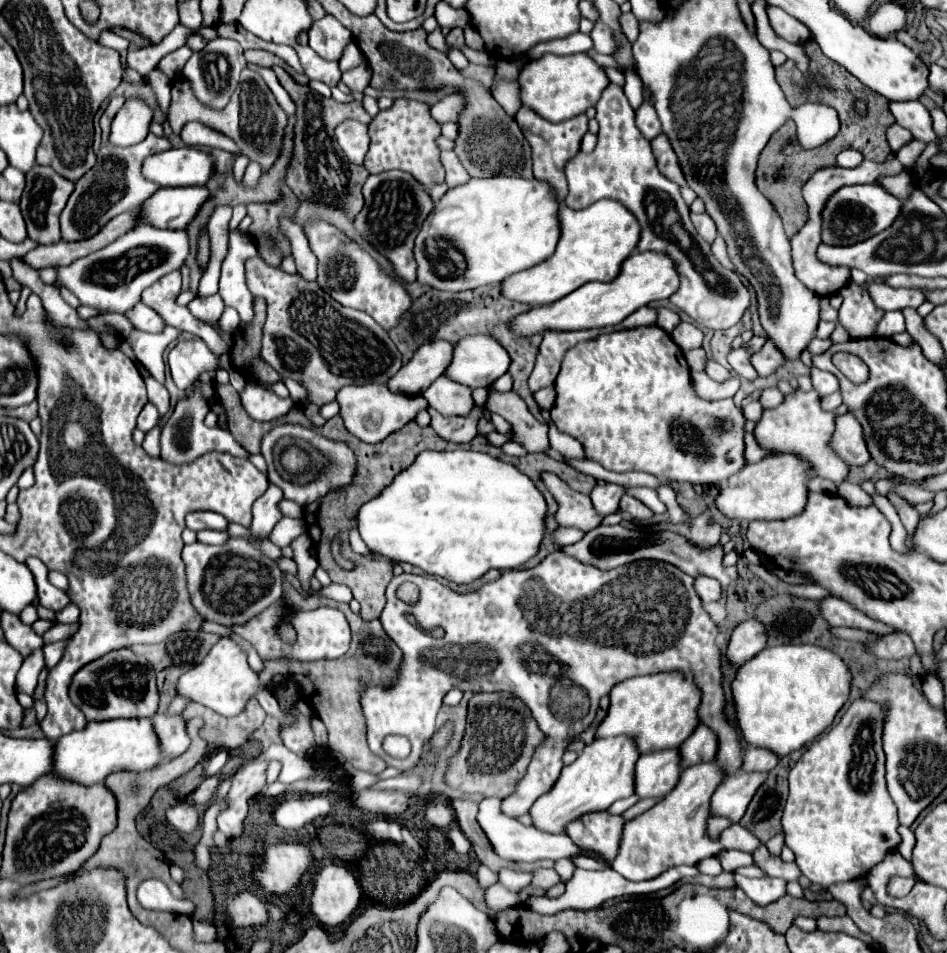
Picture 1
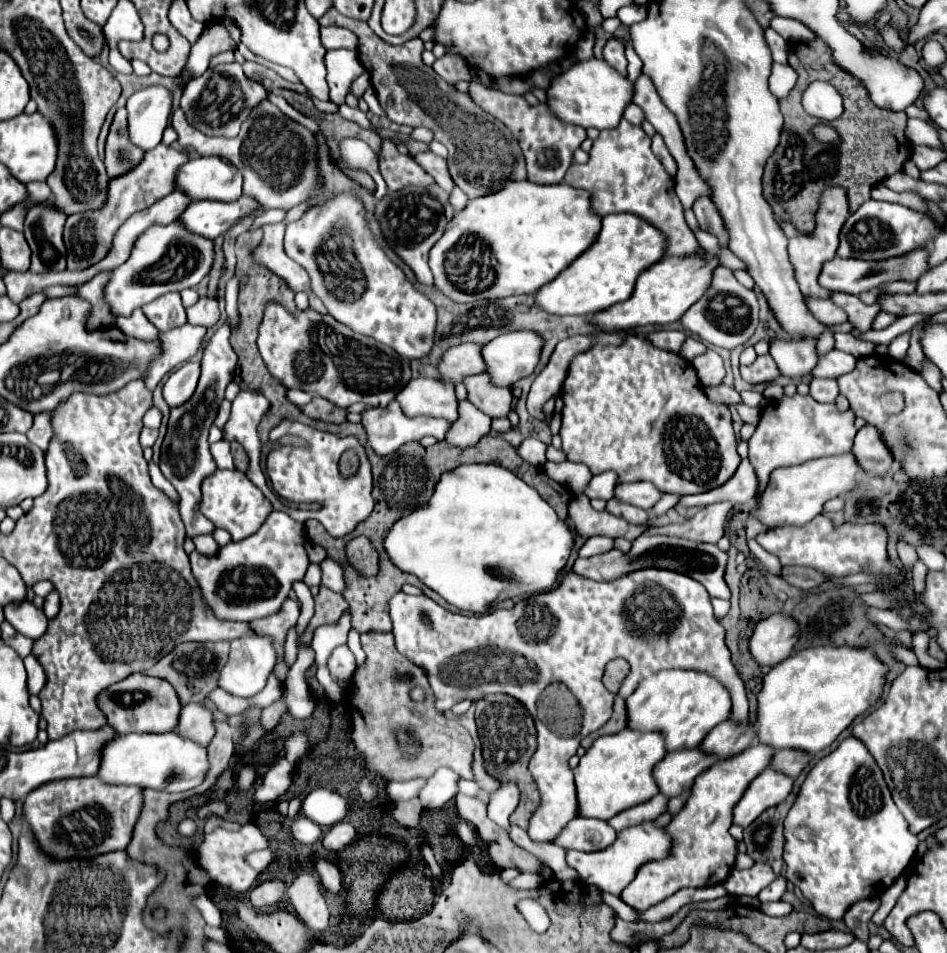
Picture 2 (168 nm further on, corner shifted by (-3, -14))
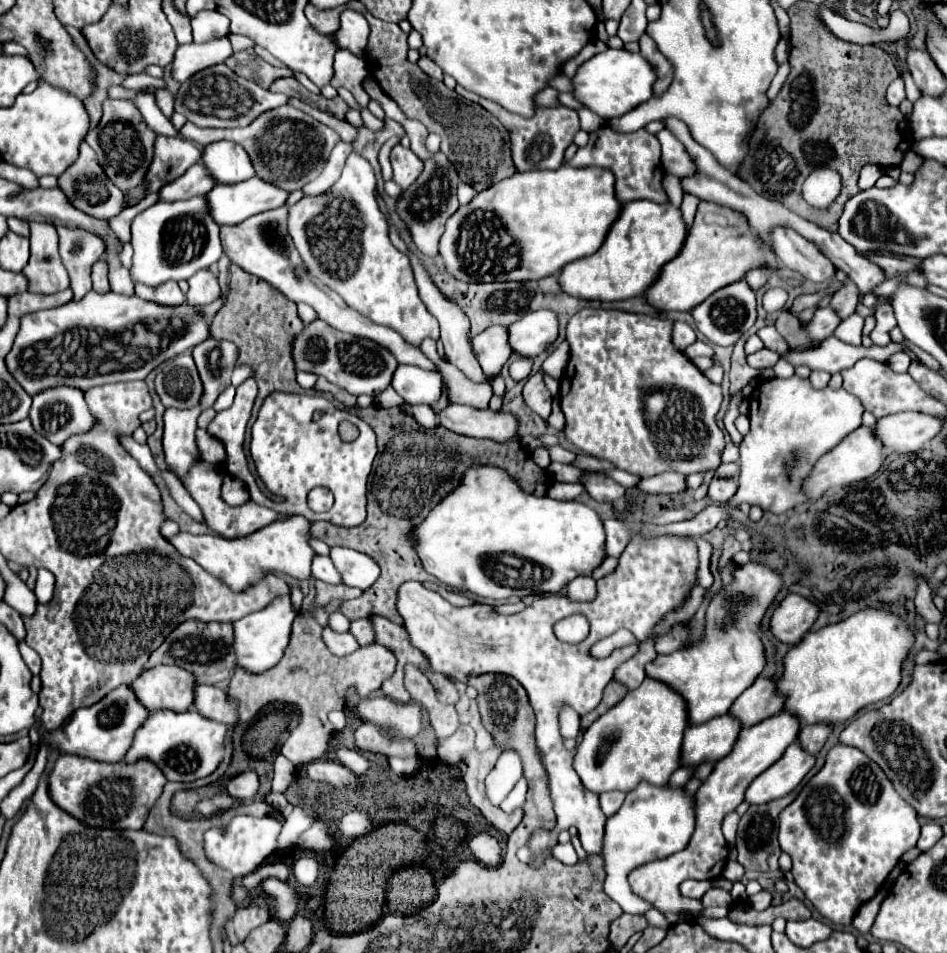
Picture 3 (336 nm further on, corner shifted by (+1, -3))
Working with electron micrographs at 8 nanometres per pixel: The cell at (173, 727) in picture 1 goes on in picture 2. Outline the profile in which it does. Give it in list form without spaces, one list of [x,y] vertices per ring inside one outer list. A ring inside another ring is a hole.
[[[203,704],[183,706],[175,732],[183,734],[183,738],[201,738],[199,744],[207,746],[215,734],[211,712]]]

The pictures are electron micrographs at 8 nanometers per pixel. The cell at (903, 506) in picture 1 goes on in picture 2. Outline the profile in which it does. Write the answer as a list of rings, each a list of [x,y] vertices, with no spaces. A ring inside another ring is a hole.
[[[917,560],[917,562],[911,566],[911,570],[905,570],[905,572],[911,572],[911,576],[913,576],[913,586],[915,586],[915,590],[917,590],[917,592],[921,592],[921,590],[923,590],[923,586],[925,586],[927,566],[925,566],[921,560]]]

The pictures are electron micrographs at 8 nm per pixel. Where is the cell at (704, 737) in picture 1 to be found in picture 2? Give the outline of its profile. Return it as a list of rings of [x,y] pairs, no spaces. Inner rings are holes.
[[[725,720],[705,736],[705,740],[701,742],[699,748],[703,752],[723,760],[723,758],[729,758],[729,756],[743,752],[751,744],[753,738],[755,738],[753,724],[749,724],[749,722],[737,724],[737,722]]]

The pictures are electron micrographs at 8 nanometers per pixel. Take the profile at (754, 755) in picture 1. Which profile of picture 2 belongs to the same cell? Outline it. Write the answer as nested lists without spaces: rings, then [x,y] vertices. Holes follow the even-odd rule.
[[[777,750],[771,758],[769,768],[781,770],[781,774],[787,774],[789,778],[795,778],[809,762],[809,756],[805,752],[797,750]]]

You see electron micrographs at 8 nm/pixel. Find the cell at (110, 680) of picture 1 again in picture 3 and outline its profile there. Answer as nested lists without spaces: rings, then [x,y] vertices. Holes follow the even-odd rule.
[[[159,665],[143,671],[133,683],[133,691],[139,701],[149,709],[171,709],[187,711],[193,707],[195,675],[175,665]]]

